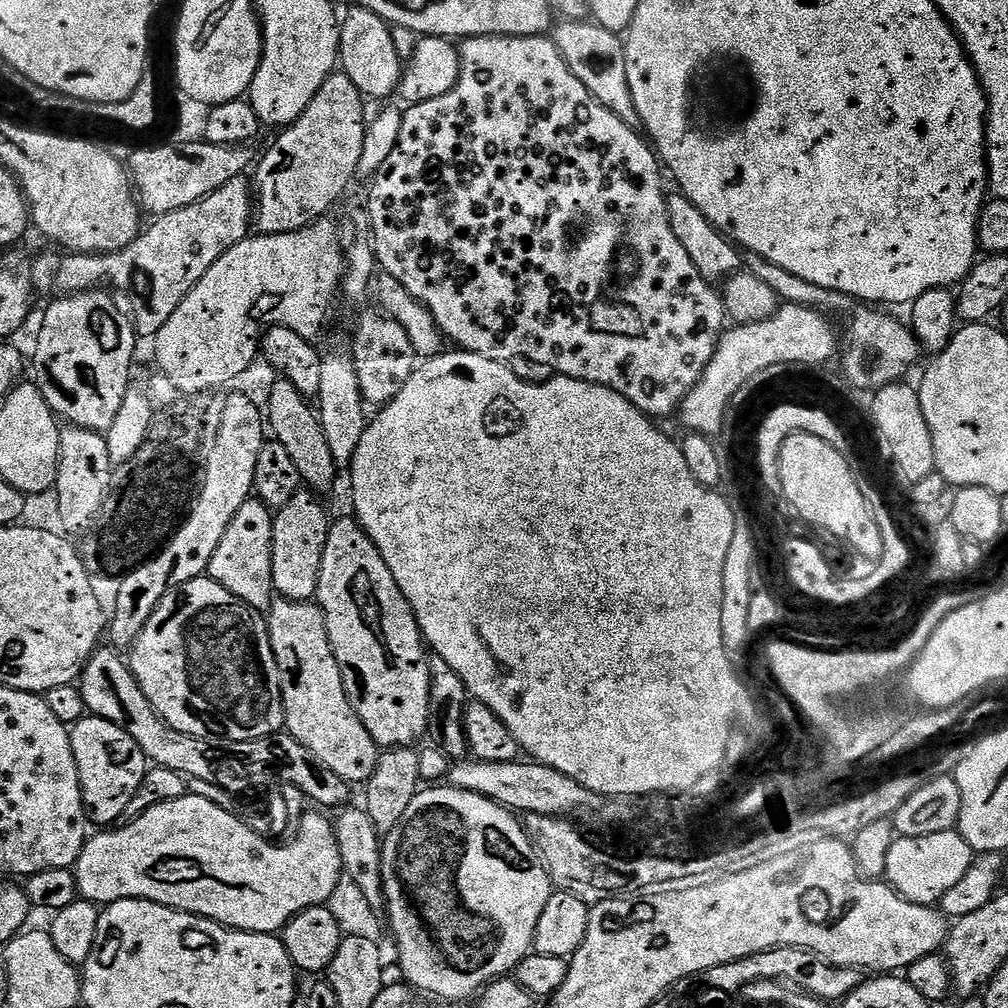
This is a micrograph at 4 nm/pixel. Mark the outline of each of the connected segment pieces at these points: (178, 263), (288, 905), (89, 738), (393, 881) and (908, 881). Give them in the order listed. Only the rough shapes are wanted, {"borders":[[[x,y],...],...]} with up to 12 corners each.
{"borders":[[[244,176],[156,216],[118,252],[48,256],[57,297],[107,286],[155,338],[194,286],[247,240]],[[185,794],[89,835],[76,891],[279,933],[329,903],[336,829],[279,848]],[[126,730],[70,735],[88,819],[115,825],[150,767]],[[417,791],[380,853],[403,979],[479,997],[554,889],[523,823]],[[959,831],[893,839],[886,880],[939,905],[974,853]]]}

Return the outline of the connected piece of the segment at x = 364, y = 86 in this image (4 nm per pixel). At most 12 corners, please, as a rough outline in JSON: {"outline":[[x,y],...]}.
{"outline":[[350,6],[339,65],[367,99],[394,96],[403,61],[384,19]]}

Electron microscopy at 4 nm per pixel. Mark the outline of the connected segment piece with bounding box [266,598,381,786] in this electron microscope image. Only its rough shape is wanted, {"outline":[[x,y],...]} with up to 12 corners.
{"outline":[[316,602],[266,623],[288,735],[352,786],[376,747],[346,698]]}

